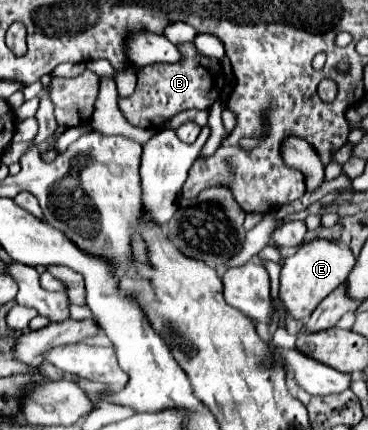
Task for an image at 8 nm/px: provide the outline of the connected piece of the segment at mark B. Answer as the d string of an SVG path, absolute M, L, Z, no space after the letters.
M191 43L179 45L179 51L183 55L179 63L150 64L142 68L137 75L135 93L127 99L119 99L119 109L131 125L157 129L179 111L209 109L217 101L225 83L219 61L201 55Z

